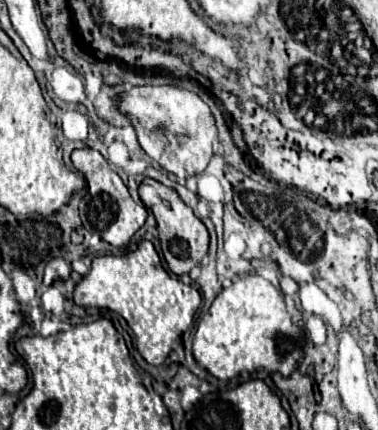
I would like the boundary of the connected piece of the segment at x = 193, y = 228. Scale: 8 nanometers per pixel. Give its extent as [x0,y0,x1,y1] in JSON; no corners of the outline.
[138,179,210,275]

